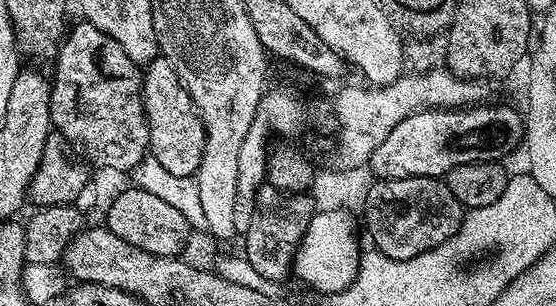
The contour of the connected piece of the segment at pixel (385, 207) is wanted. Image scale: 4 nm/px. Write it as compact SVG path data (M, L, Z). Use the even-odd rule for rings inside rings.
M409 176L402 179L377 179L370 187L367 202L362 211L363 225L374 242L373 247L386 257L404 261L415 257L416 254L426 253L442 245L462 225L464 209L458 203L455 195L448 190L446 183L439 177Z

